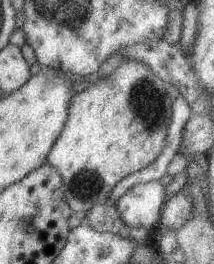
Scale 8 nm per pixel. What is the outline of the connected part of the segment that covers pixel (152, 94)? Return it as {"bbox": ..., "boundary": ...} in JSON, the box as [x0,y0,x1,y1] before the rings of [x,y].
{"bbox":[45,58,172,216],"boundary":[[[124,58],[110,76],[105,76],[98,82],[89,84],[87,88],[76,92],[71,96],[70,104],[68,105],[66,123],[61,128],[61,131],[53,142],[51,149],[47,152],[45,161],[59,172],[62,179],[64,200],[67,202],[67,205],[70,207],[73,214],[80,216],[83,215],[93,204],[106,203],[111,189],[113,189],[113,186],[122,177],[125,177],[130,173],[135,173],[135,171],[141,171],[140,169],[147,167],[147,165],[149,165],[149,163],[151,163],[160,153],[164,144],[165,133],[171,116],[172,101],[170,97],[167,96],[167,87],[168,86],[149,69],[147,64],[144,64],[138,59]]]}

